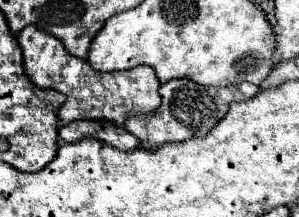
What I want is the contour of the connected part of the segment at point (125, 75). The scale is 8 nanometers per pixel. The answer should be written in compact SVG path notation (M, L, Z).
M24 27L18 33L18 43L24 55L24 67L28 77L34 85L42 89L56 89L64 93L68 99L58 109L60 125L78 121L78 119L106 119L116 125L124 125L130 115L142 111L156 111L160 107L158 87L160 81L154 75L154 69L144 65L142 71L116 71L116 73L102 73L96 71L88 59L80 59L68 55L64 43L48 31L40 31L38 27Z

